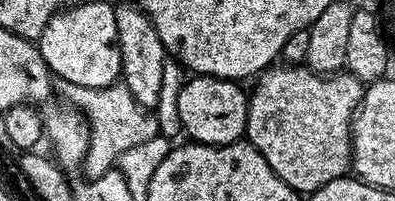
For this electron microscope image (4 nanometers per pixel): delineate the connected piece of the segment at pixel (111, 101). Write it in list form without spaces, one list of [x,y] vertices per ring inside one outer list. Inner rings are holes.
[[[54,77],[53,91],[64,103],[79,111],[89,125],[88,149],[81,167],[88,180],[101,180],[129,148],[160,135],[156,115],[138,106],[130,88],[122,81],[107,87],[87,87]]]

